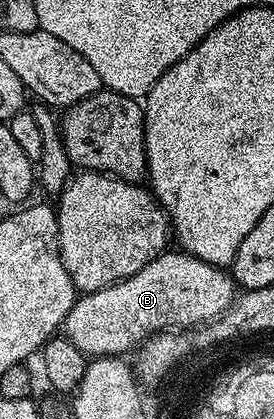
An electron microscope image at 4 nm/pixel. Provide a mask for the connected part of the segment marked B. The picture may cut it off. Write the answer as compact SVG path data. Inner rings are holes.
M168 249L150 265L142 265L138 273L106 289L81 294L64 318L62 335L74 341L86 356L120 357L123 351L139 348L145 339L161 331L196 329L219 319L233 306L237 295L238 288L225 268L210 265L187 251Z

